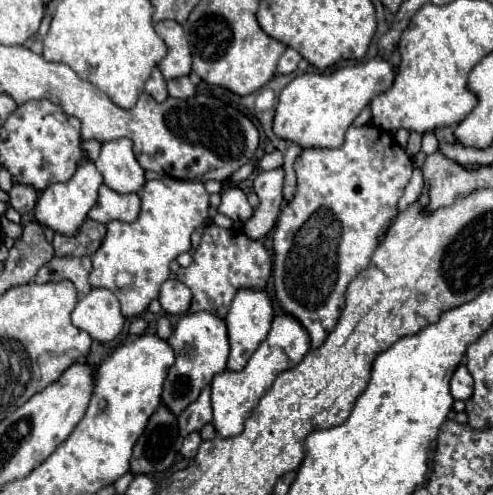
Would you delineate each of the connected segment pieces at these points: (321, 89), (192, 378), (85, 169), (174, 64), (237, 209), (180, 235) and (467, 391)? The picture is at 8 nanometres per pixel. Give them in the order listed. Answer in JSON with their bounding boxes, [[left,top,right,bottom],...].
[[273,57,395,149],[161,311,229,417],[35,161,103,233],[155,21,191,81],[217,185,253,223],[91,177,209,319],[449,363,473,401]]

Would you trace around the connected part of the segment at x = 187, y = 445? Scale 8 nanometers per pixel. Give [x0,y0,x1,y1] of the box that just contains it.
[181,433,201,459]

